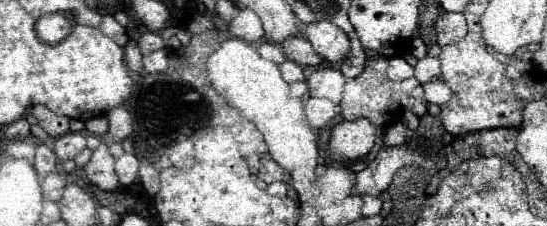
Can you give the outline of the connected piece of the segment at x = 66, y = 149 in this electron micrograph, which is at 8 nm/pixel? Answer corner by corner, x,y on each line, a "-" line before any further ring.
62,133
60,137
56,137
54,141
54,153
60,161
66,159
74,159
82,149
86,147
86,139
82,133

